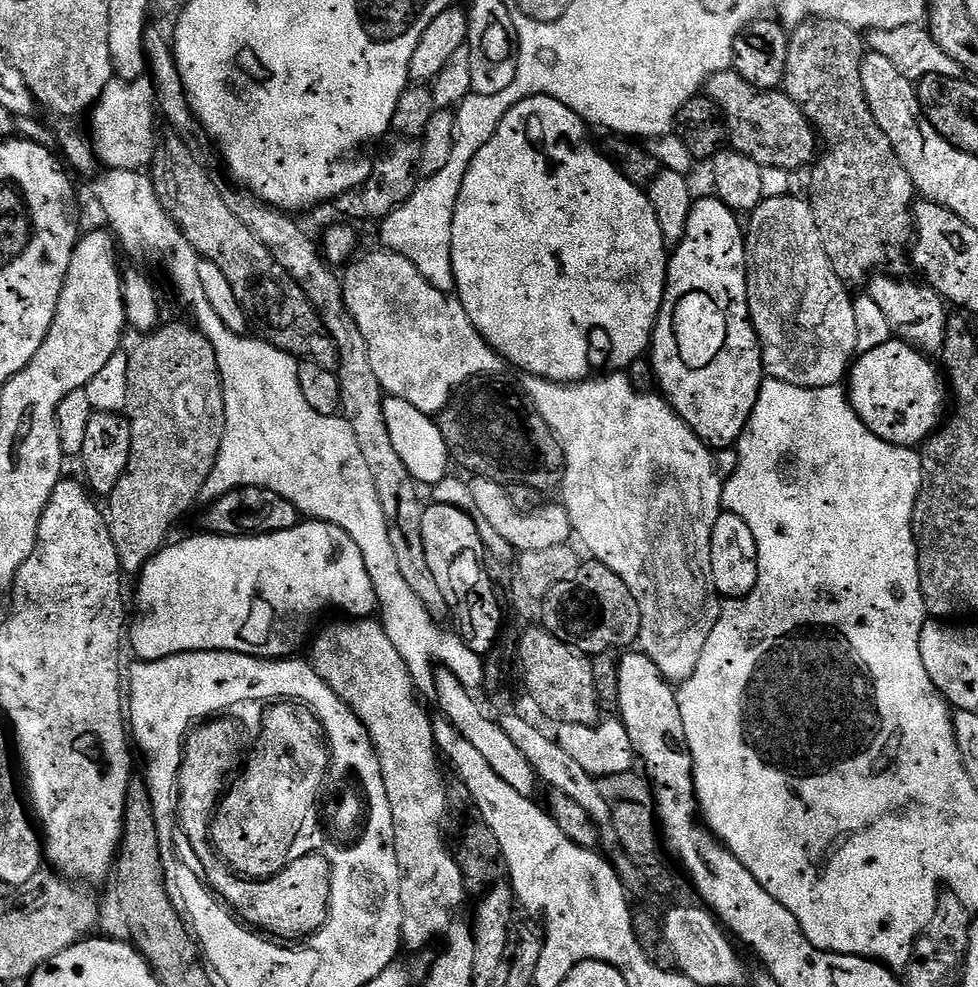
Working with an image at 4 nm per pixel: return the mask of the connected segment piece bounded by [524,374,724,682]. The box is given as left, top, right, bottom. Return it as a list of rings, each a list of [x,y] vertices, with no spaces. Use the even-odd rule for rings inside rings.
[[[608,374],[601,380],[589,378],[575,384],[551,384],[548,380],[535,378],[525,379],[524,392],[537,412],[539,423],[550,433],[551,439],[560,443],[564,452],[564,483],[562,485],[562,503],[568,512],[572,523],[575,539],[584,543],[583,551],[589,552],[593,561],[609,568],[630,590],[634,602],[640,611],[640,639],[639,651],[650,658],[661,676],[669,682],[683,682],[690,678],[698,658],[702,656],[702,646],[706,646],[706,638],[710,634],[714,623],[714,608],[712,600],[714,592],[710,587],[710,542],[712,541],[712,527],[722,511],[720,499],[724,493],[722,484],[715,480],[715,470],[712,465],[713,453],[707,444],[702,443],[697,436],[686,426],[684,419],[672,410],[671,404],[660,394],[637,392],[635,383],[624,374]]]

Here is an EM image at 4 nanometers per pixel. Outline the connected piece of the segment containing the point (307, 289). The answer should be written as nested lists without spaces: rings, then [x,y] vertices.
[[[235,187],[223,189],[226,206],[230,206],[230,214],[270,250],[274,262],[282,266],[284,273],[295,282],[310,298],[320,315],[322,326],[328,332],[338,354],[340,367],[335,369],[340,387],[339,415],[350,422],[350,430],[354,430],[354,438],[358,441],[358,450],[362,450],[362,458],[370,470],[370,478],[374,482],[374,490],[378,494],[378,502],[382,506],[382,514],[386,518],[386,530],[390,536],[390,547],[394,549],[394,558],[398,561],[398,570],[402,578],[406,578],[410,590],[414,590],[418,602],[428,612],[435,622],[449,619],[450,613],[445,598],[438,588],[434,574],[426,566],[426,550],[419,530],[410,534],[409,516],[415,517],[421,509],[420,496],[416,479],[402,466],[402,458],[398,458],[398,450],[394,450],[394,442],[390,442],[390,434],[386,430],[384,417],[384,402],[386,393],[380,388],[380,383],[370,370],[370,358],[366,351],[366,342],[358,331],[358,326],[350,318],[344,302],[344,286],[339,275],[335,276],[333,269],[322,257],[318,244],[304,233],[302,225],[291,215],[280,210],[273,210],[258,200],[246,195]]]

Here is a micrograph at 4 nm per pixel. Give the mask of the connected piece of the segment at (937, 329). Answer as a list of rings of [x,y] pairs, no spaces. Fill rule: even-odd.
[[[876,274],[867,281],[866,295],[874,298],[874,302],[882,310],[893,337],[903,340],[916,351],[923,354],[939,353],[944,346],[944,334],[948,331],[950,317],[944,313],[946,301],[934,289],[927,286],[902,284],[898,280],[890,280],[884,274]]]

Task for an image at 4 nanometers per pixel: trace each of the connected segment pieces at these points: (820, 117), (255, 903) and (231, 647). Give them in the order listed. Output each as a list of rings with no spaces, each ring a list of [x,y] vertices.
[[[805,20],[803,24],[795,25],[791,29],[788,37],[788,53],[786,54],[785,76],[782,85],[782,91],[785,96],[789,96],[793,102],[802,110],[802,114],[807,118],[812,127],[816,129],[819,143],[822,145],[822,151],[819,153],[818,159],[811,165],[812,171],[812,196],[810,195],[810,203],[814,210],[814,218],[818,226],[818,234],[822,238],[822,250],[826,250],[826,258],[830,262],[830,266],[834,270],[834,274],[838,279],[844,281],[845,285],[853,286],[861,280],[867,281],[892,255],[895,254],[896,248],[900,248],[913,235],[914,232],[914,201],[917,199],[918,193],[912,185],[912,180],[906,174],[906,170],[898,162],[898,158],[894,154],[890,142],[882,130],[874,122],[874,118],[870,114],[870,108],[866,102],[866,96],[862,90],[862,76],[860,67],[866,55],[865,45],[862,43],[861,33],[857,29],[846,26],[842,22],[834,22],[833,20]]]
[[[208,720],[191,729],[182,745],[184,759],[178,781],[180,828],[196,855],[195,863],[205,885],[241,924],[280,942],[300,942],[315,936],[328,917],[332,885],[329,857],[321,854],[303,856],[298,858],[298,862],[283,868],[277,876],[268,880],[249,880],[231,871],[212,847],[212,817],[222,799],[222,793],[241,771],[244,745],[244,732],[240,728],[232,728],[232,724],[214,724]]]
[[[308,518],[295,524],[288,532],[275,532],[269,536],[199,535],[192,536],[189,540],[180,540],[177,544],[169,543],[161,548],[156,557],[138,574],[140,585],[136,588],[136,617],[133,620],[131,617],[130,620],[130,640],[132,636],[132,648],[141,661],[166,659],[183,652],[198,651],[237,652],[247,656],[258,656],[262,660],[279,660],[291,657],[295,653],[292,651],[302,647],[308,635],[307,640],[313,635],[312,623],[319,612],[324,612],[327,608],[337,608],[338,611],[345,612],[343,615],[348,618],[368,618],[377,611],[374,582],[370,582],[366,562],[362,562],[362,552],[358,550],[358,546],[354,546],[350,536],[338,526]]]

